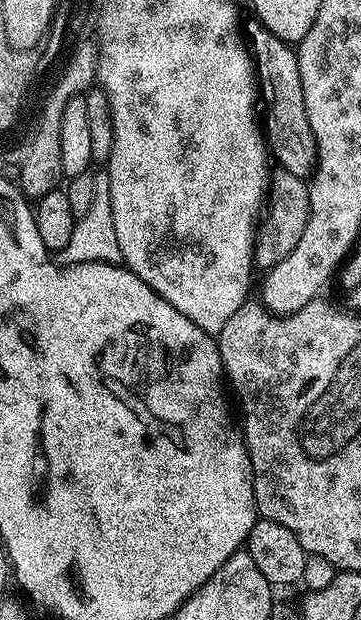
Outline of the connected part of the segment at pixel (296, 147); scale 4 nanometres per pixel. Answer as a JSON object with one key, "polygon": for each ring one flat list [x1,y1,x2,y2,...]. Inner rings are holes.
{"polygon":[[252,20,248,26,246,23,245,34,257,67,257,82,265,103,265,136,274,161,279,161,278,165,282,169,293,172,293,176,310,179,315,173,315,163,319,157,313,128,309,128,309,116,305,112,305,92,301,92,299,55,288,43,273,36,258,20]]}

